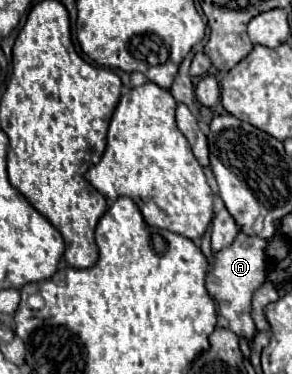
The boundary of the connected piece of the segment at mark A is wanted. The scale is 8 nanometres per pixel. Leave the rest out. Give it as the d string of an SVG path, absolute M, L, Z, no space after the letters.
M240 232L232 246L228 246L224 252L216 254L216 264L206 274L206 288L212 294L212 298L216 300L220 314L228 320L228 328L236 336L246 338L250 344L256 334L256 324L250 316L250 300L252 300L252 294L266 282L266 276L264 276L266 264L268 264L268 258L264 254L266 244L268 244L268 240L244 236L244 232Z

